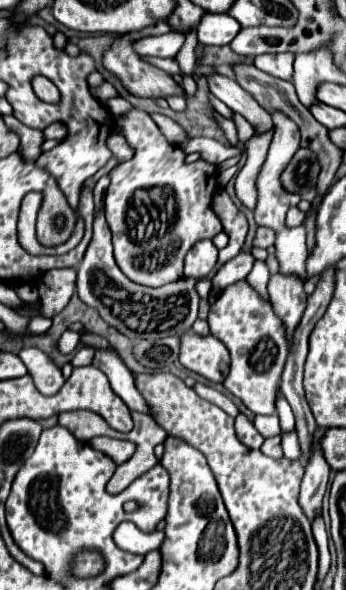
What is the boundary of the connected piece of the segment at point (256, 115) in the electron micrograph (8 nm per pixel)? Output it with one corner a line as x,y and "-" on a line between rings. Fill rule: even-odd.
209,75
207,79
209,79
211,93
217,99
221,99
227,107
241,113
241,117
245,117
253,125
257,135
271,131
273,127
271,115
237,81
231,81
229,77
223,77
223,75

